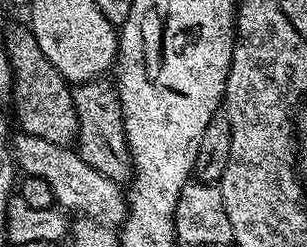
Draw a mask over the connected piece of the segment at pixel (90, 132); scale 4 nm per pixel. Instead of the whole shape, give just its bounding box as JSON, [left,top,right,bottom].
[72,80,132,184]

